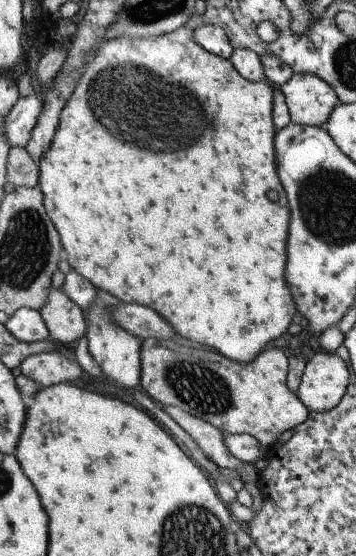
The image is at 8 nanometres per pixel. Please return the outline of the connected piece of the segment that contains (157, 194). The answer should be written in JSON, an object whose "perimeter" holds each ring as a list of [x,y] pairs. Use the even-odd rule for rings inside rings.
{"perimeter":[[[179,30],[176,35],[163,33],[147,38],[119,35],[103,41],[89,58],[86,66],[82,68],[71,96],[66,99],[61,109],[53,138],[46,152],[36,163],[37,186],[42,194],[42,203],[58,234],[60,246],[65,252],[64,259],[67,260],[71,270],[86,278],[95,288],[113,294],[120,302],[135,302],[135,304],[149,306],[151,310],[157,310],[175,328],[175,332],[181,338],[187,338],[187,344],[189,340],[193,340],[195,344],[199,342],[240,363],[251,362],[265,348],[269,340],[287,332],[291,316],[295,313],[294,302],[288,293],[288,288],[283,286],[283,278],[281,278],[283,262],[285,262],[283,242],[287,234],[289,208],[275,170],[273,148],[275,129],[271,116],[272,90],[273,87],[267,81],[252,83],[241,78],[229,59],[225,60],[207,52],[183,30]]]}

